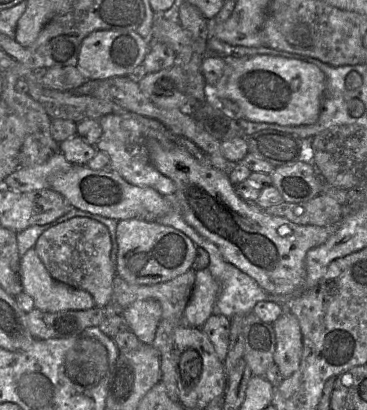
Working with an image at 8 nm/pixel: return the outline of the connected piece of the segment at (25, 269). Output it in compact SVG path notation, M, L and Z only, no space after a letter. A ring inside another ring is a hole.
M34 247L20 258L20 276L23 292L31 296L35 308L41 311L87 310L95 307L89 292L52 278Z

